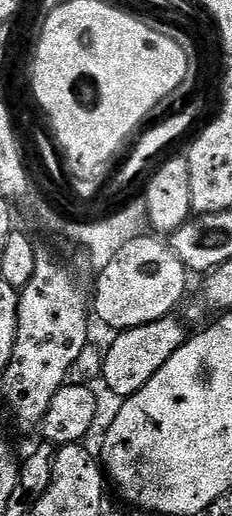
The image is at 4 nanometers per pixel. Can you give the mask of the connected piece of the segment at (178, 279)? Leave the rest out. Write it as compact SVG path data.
M139 235L109 258L92 289L92 313L113 331L144 327L171 316L186 293L188 270L176 253L153 236Z

